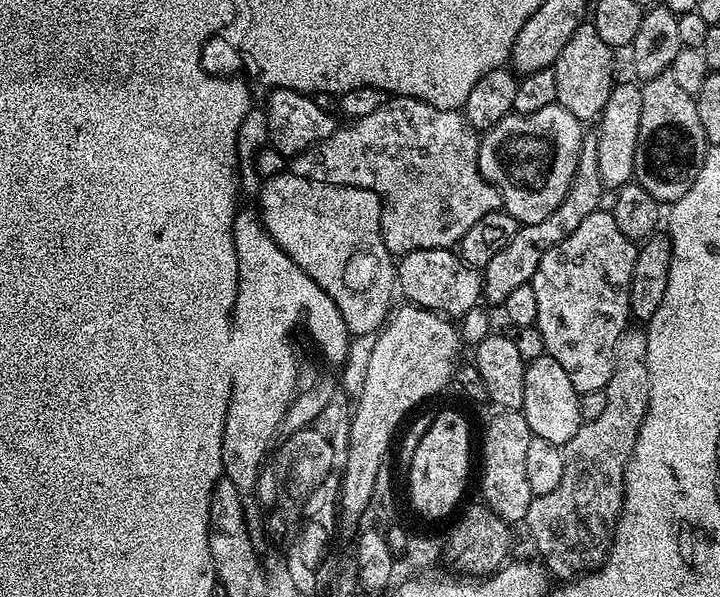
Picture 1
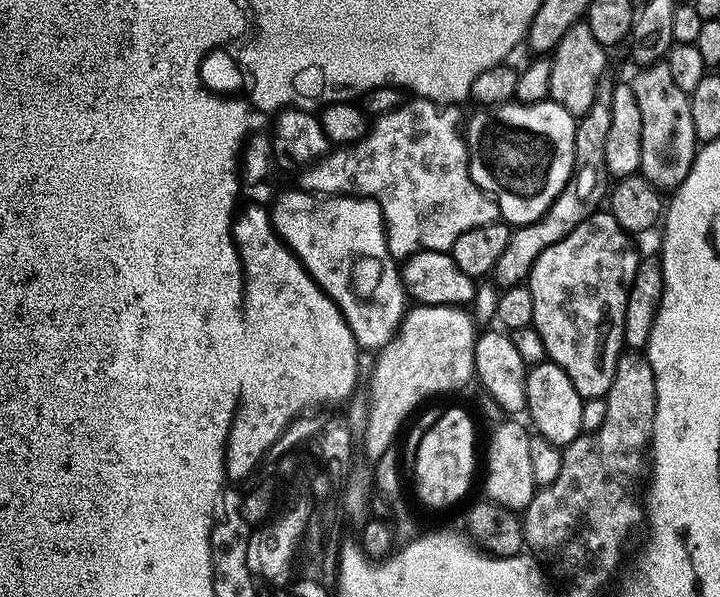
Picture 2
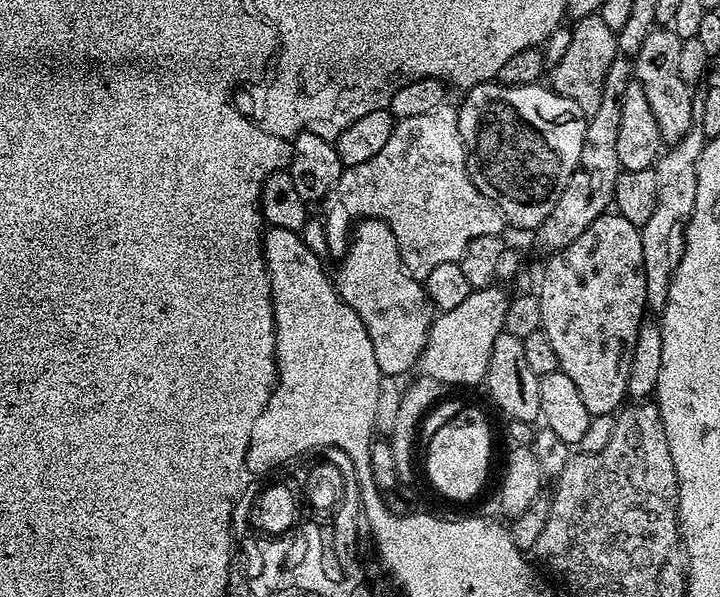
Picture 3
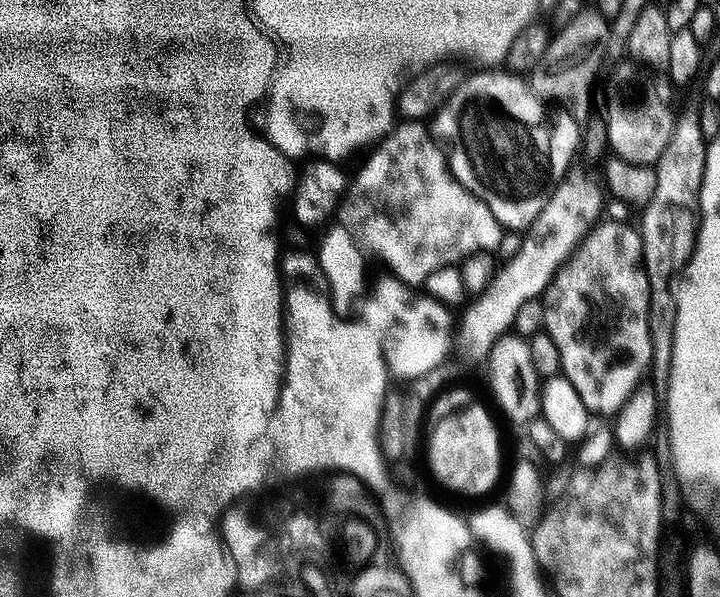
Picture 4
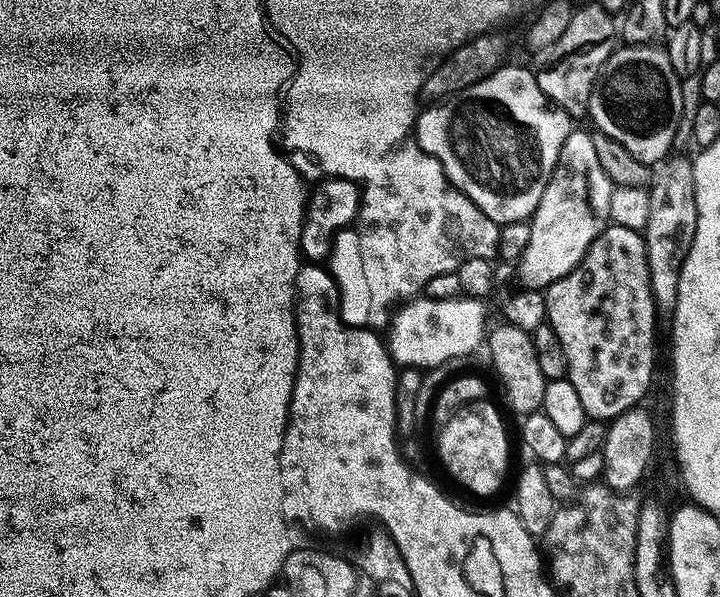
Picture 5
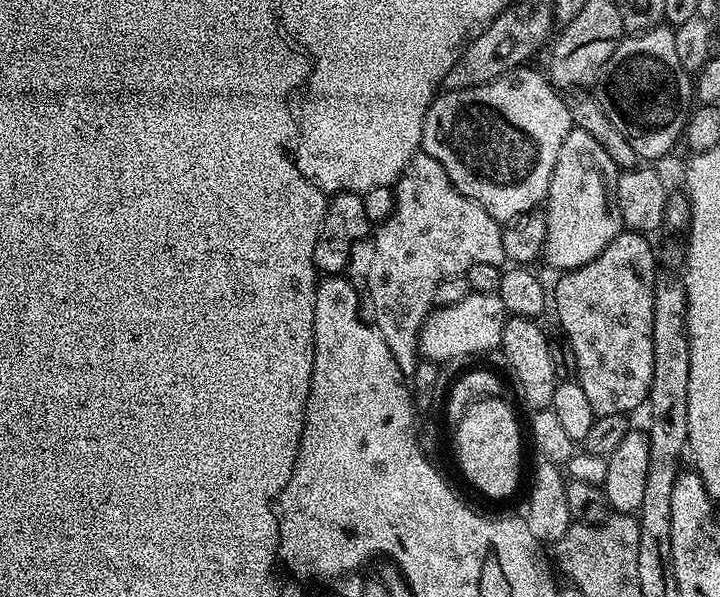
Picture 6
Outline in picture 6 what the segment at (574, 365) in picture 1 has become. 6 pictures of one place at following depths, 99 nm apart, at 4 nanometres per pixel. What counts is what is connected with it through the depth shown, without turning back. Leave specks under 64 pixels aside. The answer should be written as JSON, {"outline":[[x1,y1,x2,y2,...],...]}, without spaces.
{"outline":[[622,230,614,238,614,242,610,242,610,246,606,246,606,250,602,250,602,254,598,254,598,258,594,258,590,262,586,262,582,266,565,271,564,276,556,284,556,292,554,288,554,308,556,304,556,316,560,319,559,331,570,342,570,346,574,346,574,358,576,359,576,375,574,377,577,384,582,386,586,398,590,401,590,406,596,411,597,417,604,416,620,416,623,412,632,412,636,407,643,405,648,398,648,391,652,385,652,375,654,374,654,290,656,289,656,278,658,269,656,269,656,260,658,264,658,256,652,253,652,244,647,235,637,231]]}

